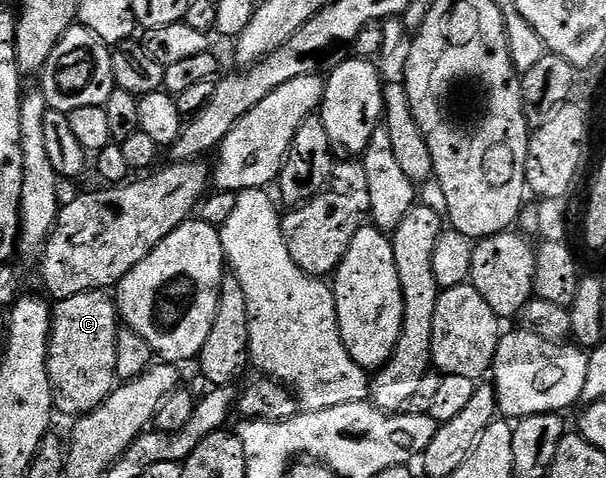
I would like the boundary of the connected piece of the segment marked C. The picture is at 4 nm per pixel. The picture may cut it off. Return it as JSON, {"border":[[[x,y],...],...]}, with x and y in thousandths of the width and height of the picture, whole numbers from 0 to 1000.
{"border":[[[172,609],[129,613],[129,621],[97,628],[86,661],[86,711],[79,724],[79,778],[86,797],[86,831],[94,862],[117,872],[145,868],[162,856],[195,808],[191,766],[195,730],[191,707],[198,695],[191,636],[183,615]]]}

